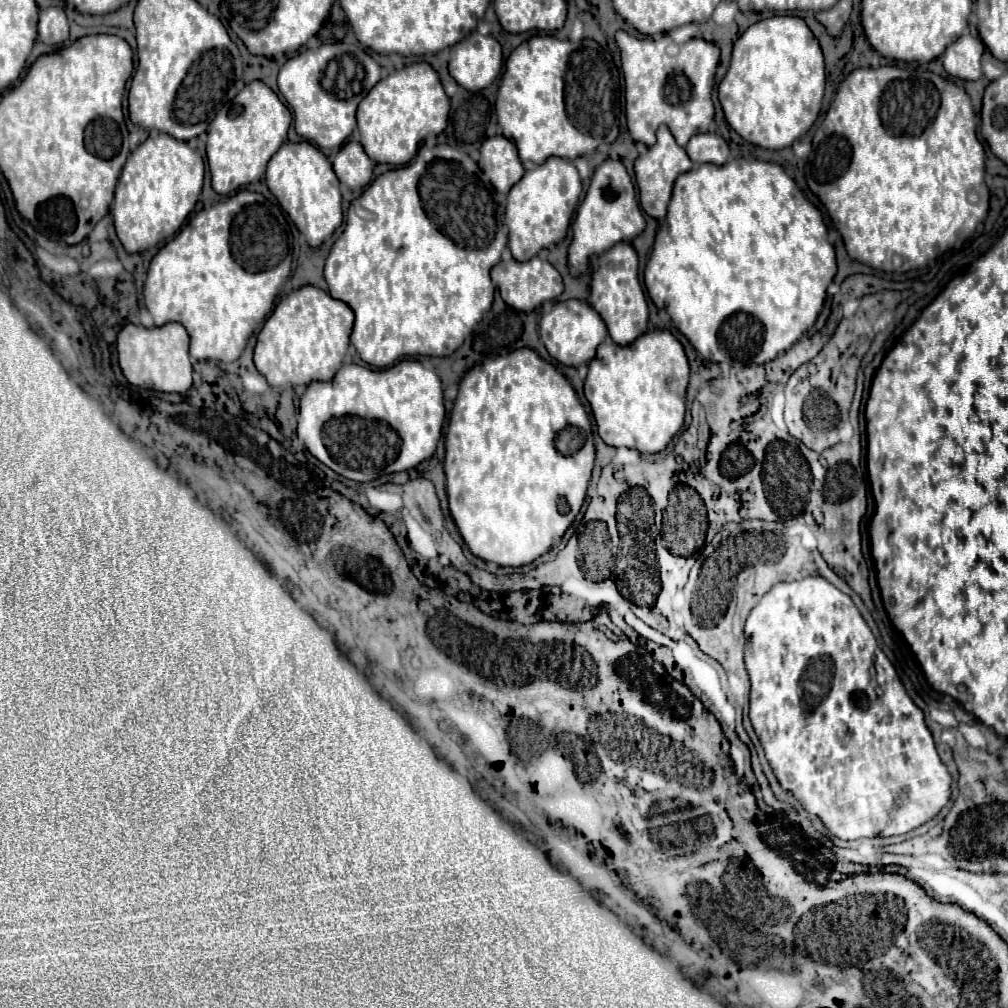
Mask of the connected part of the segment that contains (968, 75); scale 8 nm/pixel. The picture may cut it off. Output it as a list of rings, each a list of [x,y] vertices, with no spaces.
[[[963,34],[943,54],[943,66],[947,74],[961,80],[979,80],[983,76],[981,72],[983,50],[985,46],[979,38]]]

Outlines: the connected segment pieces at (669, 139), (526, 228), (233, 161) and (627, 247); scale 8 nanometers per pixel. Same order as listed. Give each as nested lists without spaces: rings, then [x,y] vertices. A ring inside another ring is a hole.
[[[661,126],[657,130],[657,142],[655,146],[649,148],[647,154],[639,156],[635,160],[635,178],[639,184],[639,200],[643,210],[655,218],[655,220],[663,220],[667,214],[667,204],[671,200],[671,190],[673,190],[673,182],[679,176],[679,172],[689,172],[689,168],[693,168],[693,162],[689,160],[687,152],[675,142],[673,134],[669,132],[667,126]]]
[[[549,158],[533,170],[525,172],[525,176],[511,188],[505,208],[509,250],[517,262],[525,262],[533,258],[541,248],[555,246],[565,238],[571,216],[579,204],[581,190],[583,186],[577,168],[563,158]]]
[[[259,80],[247,84],[217,112],[207,130],[207,162],[213,190],[221,196],[228,196],[251,182],[257,182],[263,176],[269,158],[287,140],[291,120],[293,116],[289,108],[269,86]]]
[[[617,244],[607,254],[599,256],[593,282],[591,282],[591,306],[605,320],[609,336],[615,344],[631,344],[637,336],[647,332],[649,310],[645,302],[643,288],[639,284],[639,262],[637,252],[631,244]]]

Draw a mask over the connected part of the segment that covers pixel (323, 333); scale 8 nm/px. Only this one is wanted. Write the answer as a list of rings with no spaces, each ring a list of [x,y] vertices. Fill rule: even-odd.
[[[303,286],[281,300],[267,318],[257,336],[255,366],[273,388],[329,382],[343,362],[351,328],[353,310],[345,302],[331,298],[321,288]]]

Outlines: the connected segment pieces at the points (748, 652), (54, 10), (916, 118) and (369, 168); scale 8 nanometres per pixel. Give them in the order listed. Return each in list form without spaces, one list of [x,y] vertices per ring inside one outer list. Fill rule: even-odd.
[[[809,576],[797,582],[787,582],[787,584],[775,584],[763,598],[761,602],[751,610],[747,624],[745,624],[745,668],[751,678],[751,704],[749,704],[749,718],[755,728],[755,734],[759,736],[759,742],[765,750],[765,758],[769,760],[769,766],[773,768],[779,784],[789,790],[801,806],[821,818],[825,828],[841,838],[841,840],[857,840],[857,838],[875,838],[875,836],[893,836],[893,834],[907,834],[919,824],[929,822],[951,798],[951,774],[947,766],[941,762],[933,736],[925,726],[923,712],[913,704],[913,700],[907,696],[893,664],[887,660],[887,656],[881,652],[877,646],[869,626],[861,618],[859,610],[855,608],[853,600],[837,590],[831,582],[827,582],[821,576]],[[871,728],[875,732],[875,750],[869,754],[869,742],[871,742]]]
[[[51,6],[39,12],[39,30],[37,38],[49,46],[61,44],[69,38],[69,22],[59,6]]]
[[[881,66],[877,70],[871,68],[859,68],[851,72],[843,84],[839,86],[835,100],[831,102],[831,108],[825,114],[825,120],[821,122],[817,138],[813,138],[813,152],[809,156],[809,178],[807,186],[821,204],[825,206],[827,214],[835,222],[837,232],[843,236],[847,254],[871,268],[885,270],[885,272],[907,272],[915,268],[923,268],[931,258],[947,252],[949,248],[955,246],[957,238],[969,238],[975,232],[975,226],[987,216],[987,204],[989,204],[989,194],[985,198],[985,188],[983,188],[983,176],[985,176],[985,152],[981,142],[977,140],[975,132],[975,112],[971,106],[971,98],[967,96],[965,88],[933,74],[933,72],[905,72],[903,68],[897,66]]]
[[[347,142],[333,160],[333,170],[341,184],[359,190],[367,186],[373,178],[375,162],[365,154],[359,142]]]

